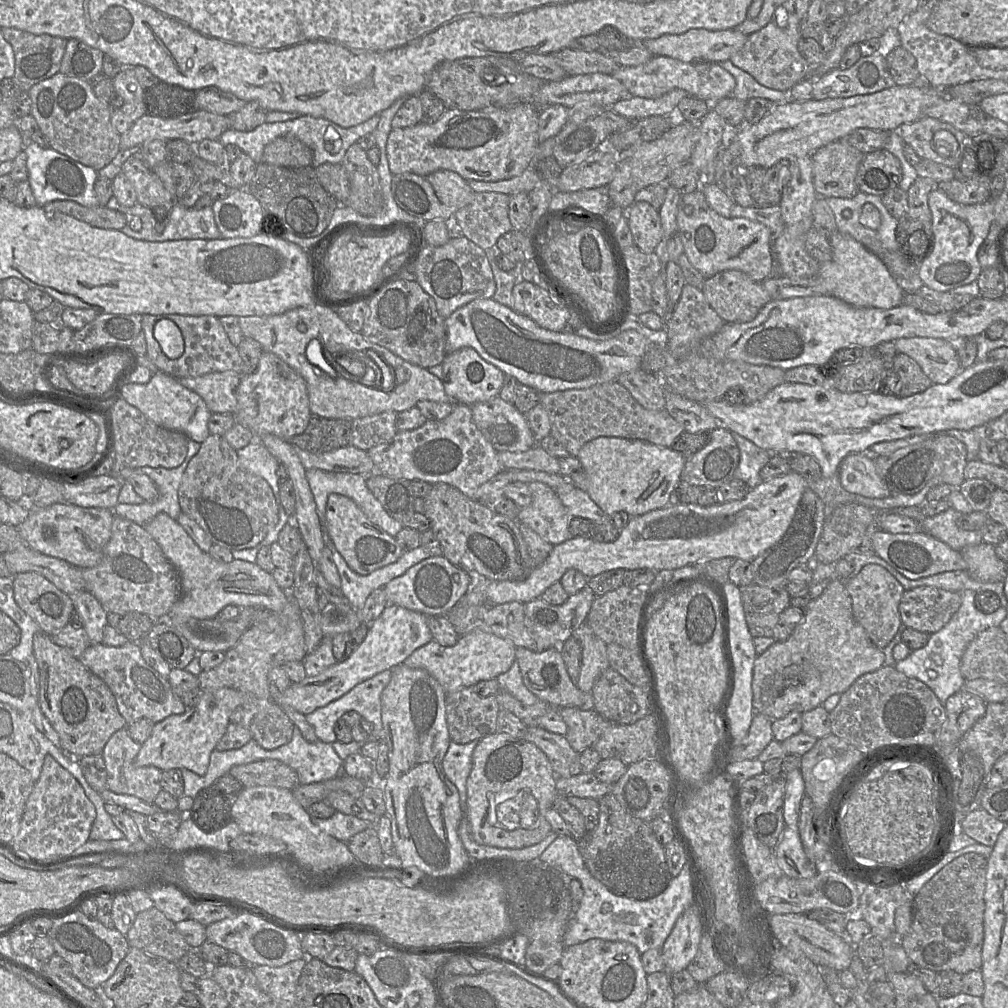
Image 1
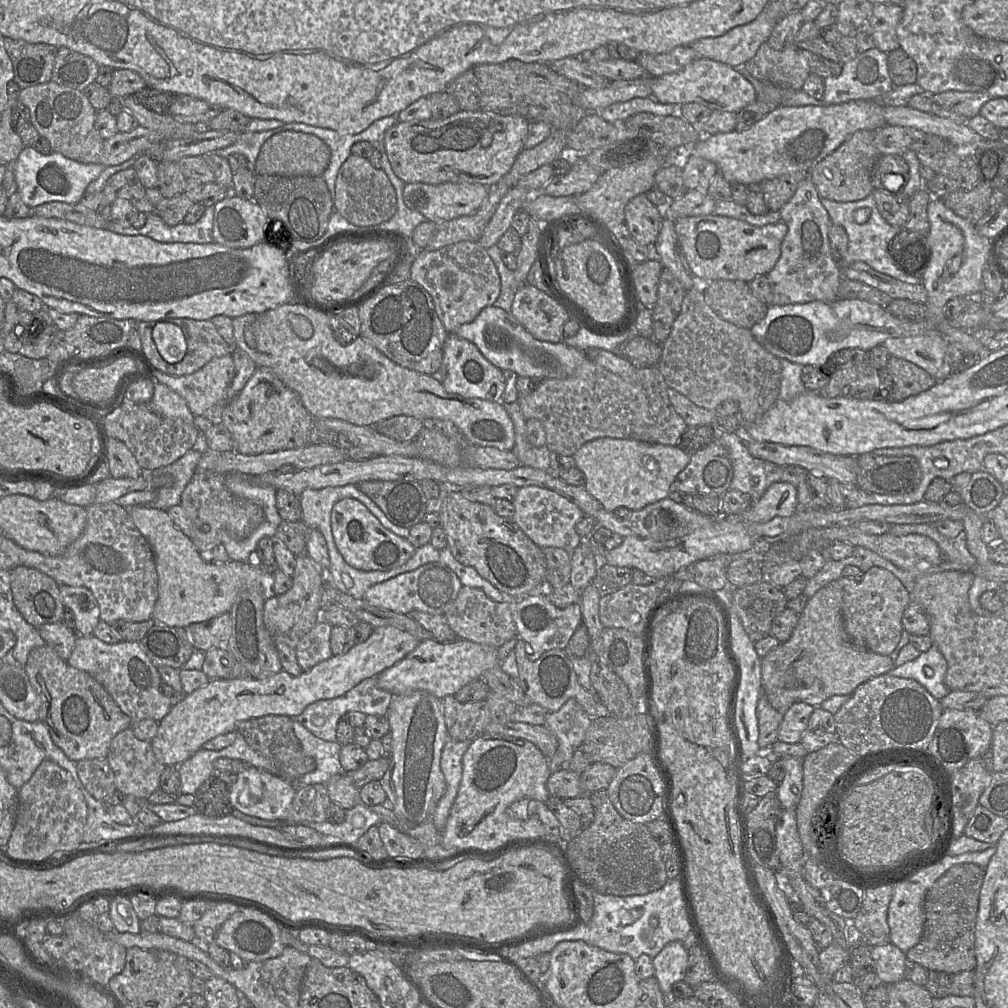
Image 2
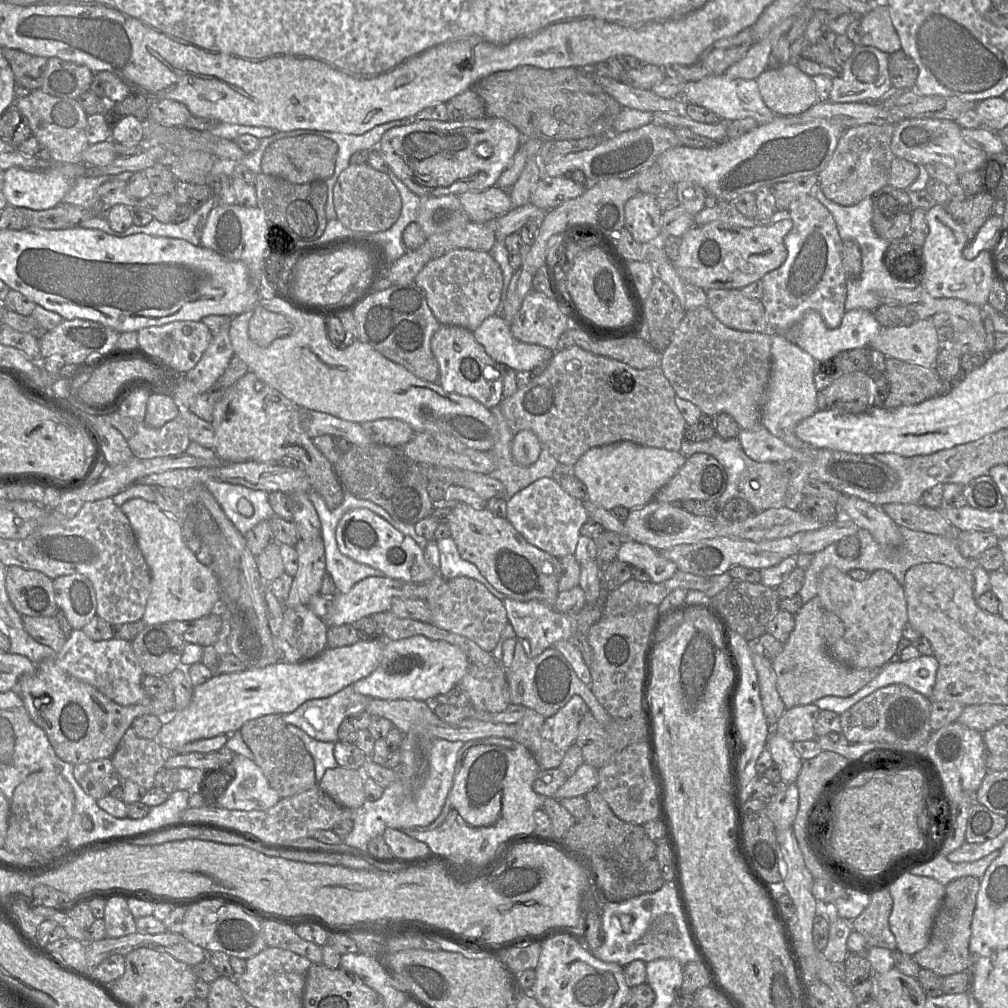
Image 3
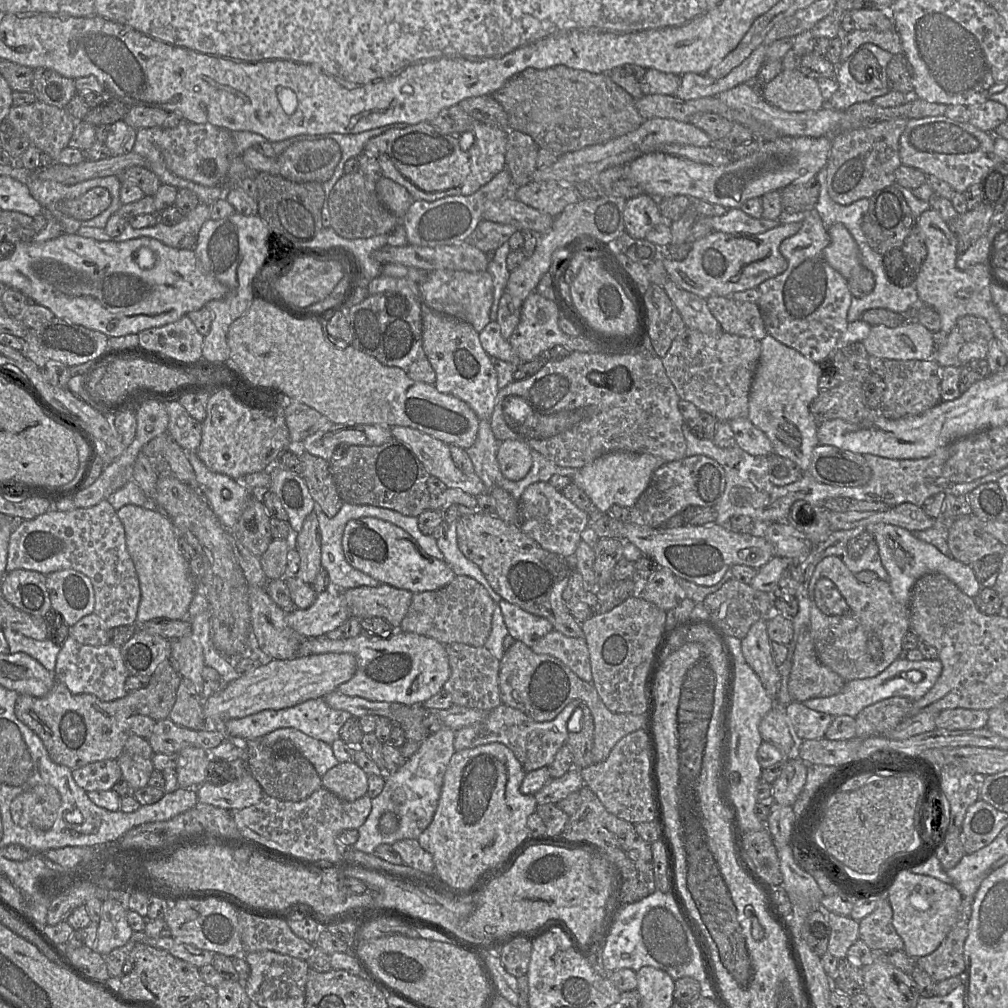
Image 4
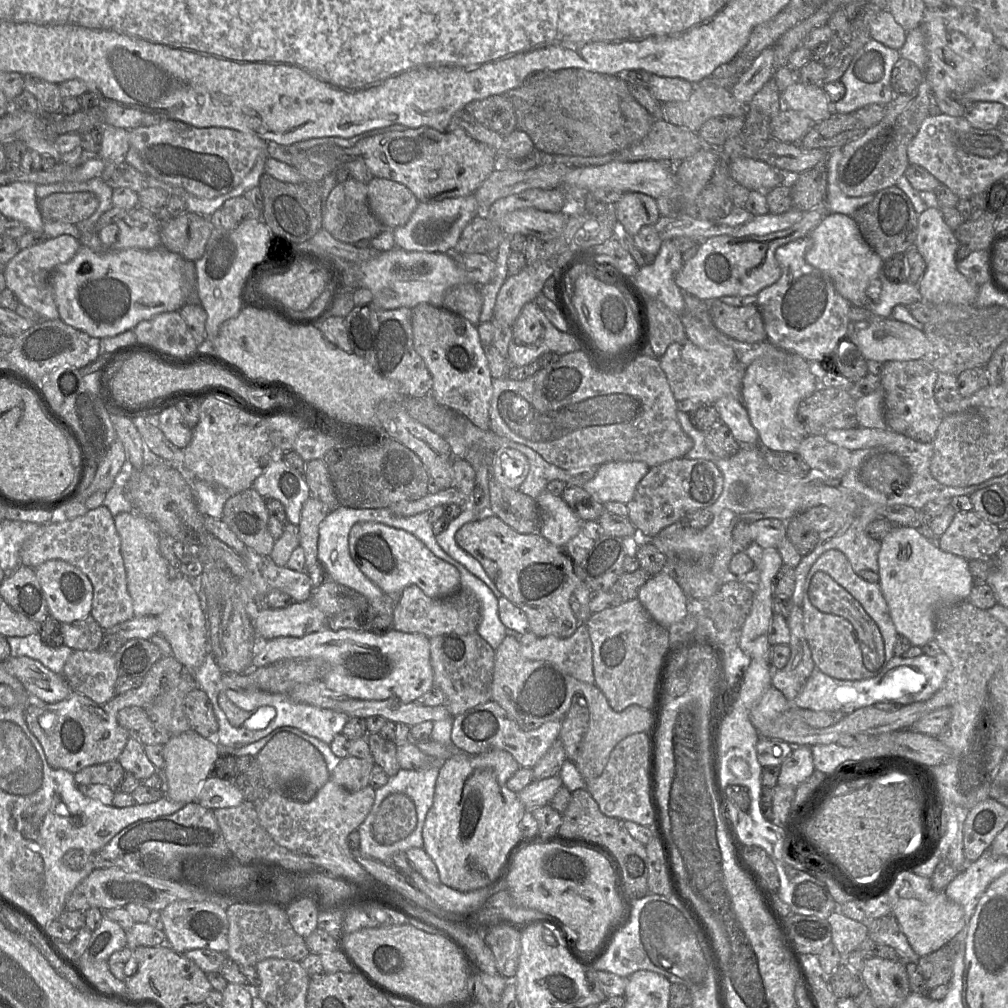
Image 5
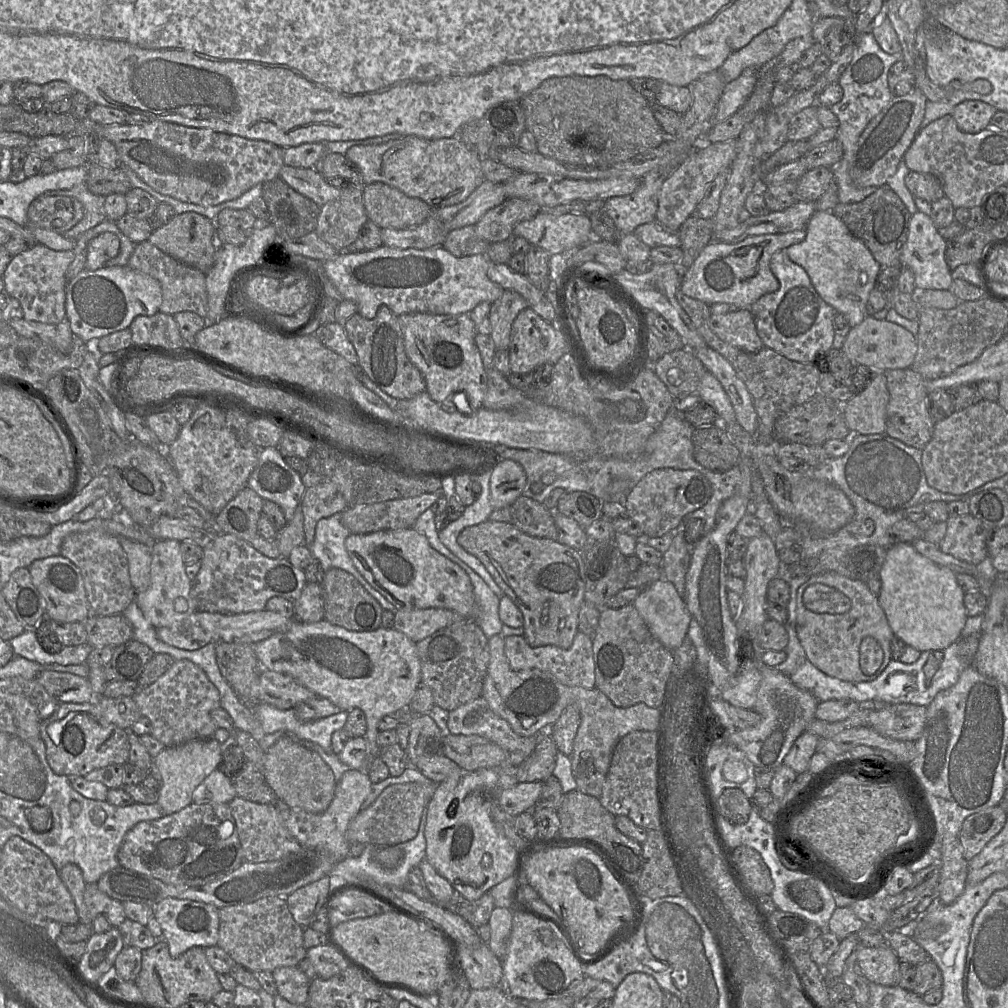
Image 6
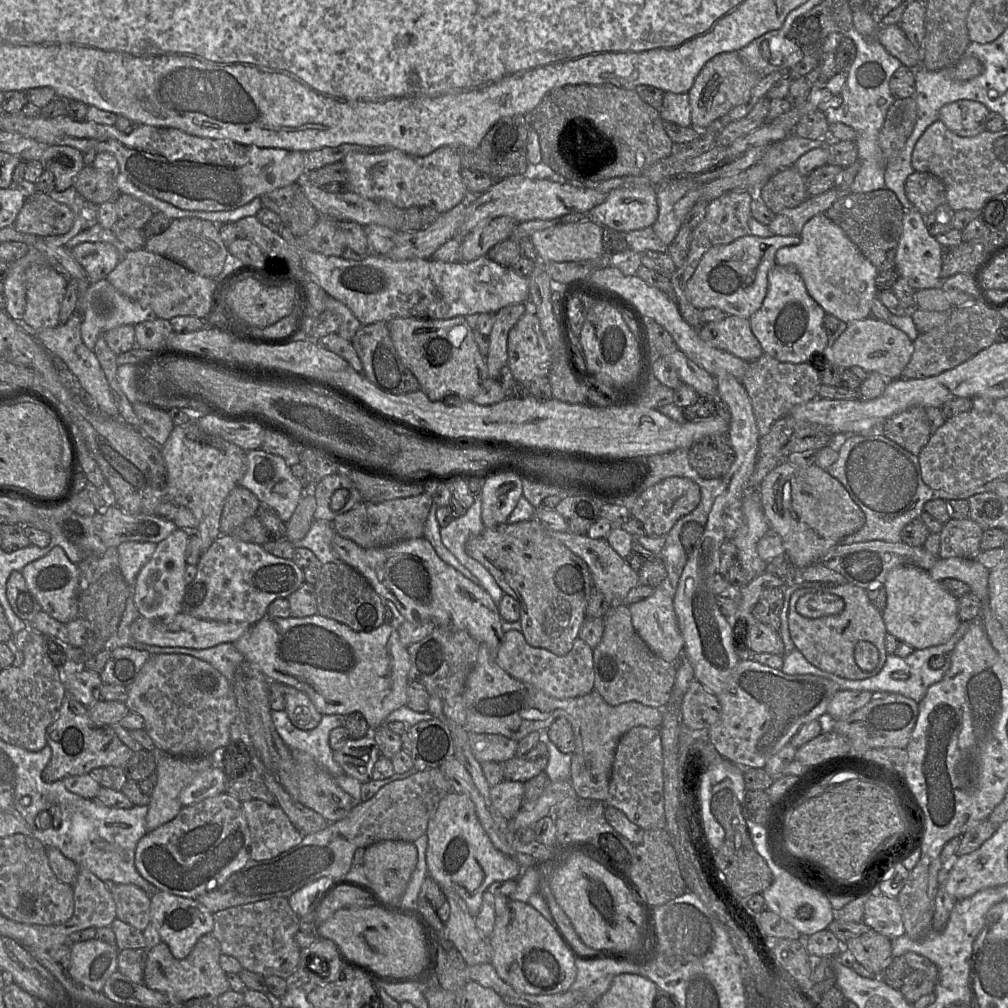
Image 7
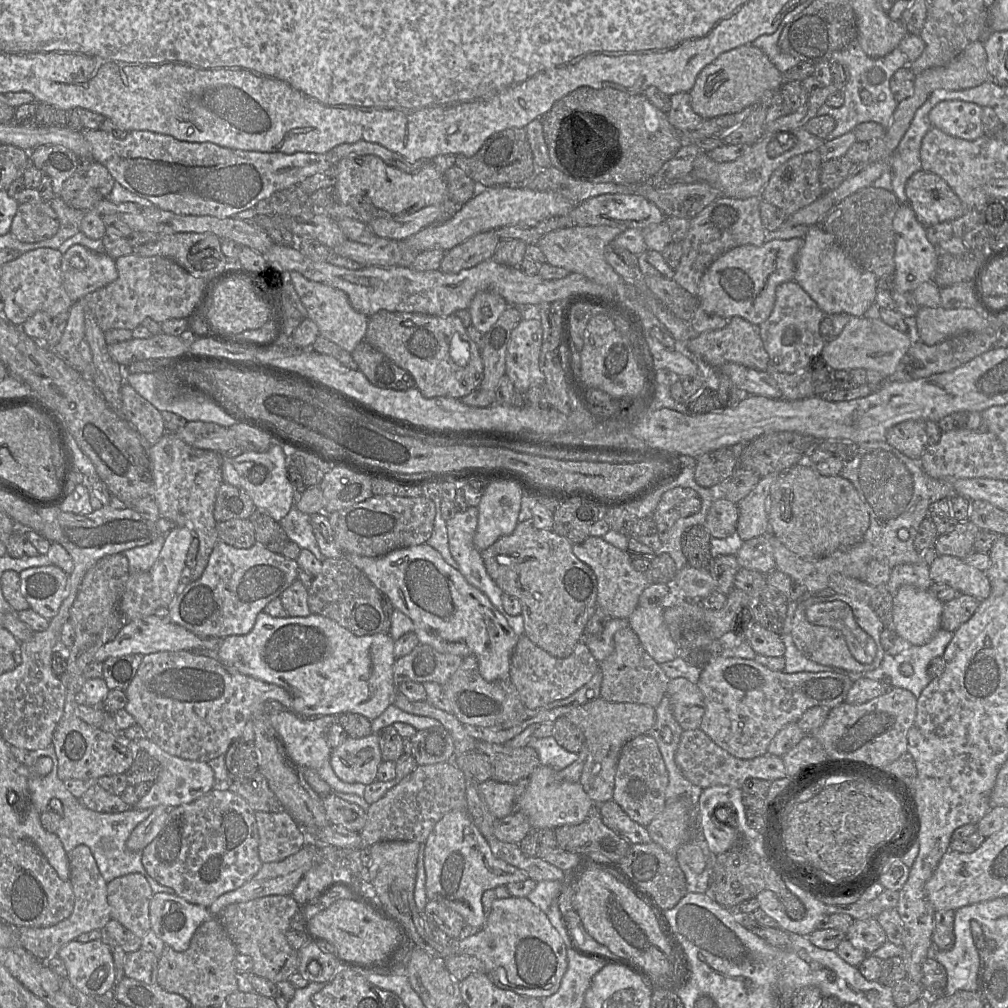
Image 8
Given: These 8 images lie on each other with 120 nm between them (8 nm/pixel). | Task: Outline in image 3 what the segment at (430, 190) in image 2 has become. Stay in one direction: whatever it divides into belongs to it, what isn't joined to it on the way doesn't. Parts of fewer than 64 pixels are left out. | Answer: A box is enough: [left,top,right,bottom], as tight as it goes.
[458,185,514,223]

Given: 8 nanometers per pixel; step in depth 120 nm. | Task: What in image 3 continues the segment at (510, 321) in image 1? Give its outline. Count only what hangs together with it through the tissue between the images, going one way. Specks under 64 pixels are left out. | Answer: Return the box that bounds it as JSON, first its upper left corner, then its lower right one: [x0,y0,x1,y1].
[473,316,554,372]

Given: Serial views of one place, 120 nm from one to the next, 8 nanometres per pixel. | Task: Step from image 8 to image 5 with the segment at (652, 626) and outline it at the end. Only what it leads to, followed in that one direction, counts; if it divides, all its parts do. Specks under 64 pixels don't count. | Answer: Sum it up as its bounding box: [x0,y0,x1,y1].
[637,572,689,628]

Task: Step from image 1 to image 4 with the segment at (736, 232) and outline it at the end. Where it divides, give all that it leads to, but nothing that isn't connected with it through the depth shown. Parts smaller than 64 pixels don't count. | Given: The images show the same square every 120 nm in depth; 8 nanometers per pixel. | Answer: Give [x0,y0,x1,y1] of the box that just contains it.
[664,221,801,299]

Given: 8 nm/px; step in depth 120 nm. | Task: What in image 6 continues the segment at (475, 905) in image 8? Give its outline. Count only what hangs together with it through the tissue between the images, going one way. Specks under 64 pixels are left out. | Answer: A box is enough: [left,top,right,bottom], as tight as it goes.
[425,767,518,901]

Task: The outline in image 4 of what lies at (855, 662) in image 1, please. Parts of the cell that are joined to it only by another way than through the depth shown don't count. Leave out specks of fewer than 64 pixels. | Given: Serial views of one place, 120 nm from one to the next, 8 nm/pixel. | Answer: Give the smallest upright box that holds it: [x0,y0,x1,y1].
[788,630,846,701]

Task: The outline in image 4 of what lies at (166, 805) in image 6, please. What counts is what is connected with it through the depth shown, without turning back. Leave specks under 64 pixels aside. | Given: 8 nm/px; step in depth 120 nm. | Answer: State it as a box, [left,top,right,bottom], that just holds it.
[176,747,211,789]

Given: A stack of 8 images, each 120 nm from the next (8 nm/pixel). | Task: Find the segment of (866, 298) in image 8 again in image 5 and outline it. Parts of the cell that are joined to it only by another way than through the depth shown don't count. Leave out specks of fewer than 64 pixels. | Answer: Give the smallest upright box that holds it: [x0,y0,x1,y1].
[805,213,883,307]

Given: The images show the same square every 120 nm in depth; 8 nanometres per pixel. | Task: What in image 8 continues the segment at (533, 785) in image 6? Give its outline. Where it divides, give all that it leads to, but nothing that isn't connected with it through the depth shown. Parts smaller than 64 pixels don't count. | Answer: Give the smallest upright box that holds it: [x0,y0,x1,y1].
[479,779,515,818]

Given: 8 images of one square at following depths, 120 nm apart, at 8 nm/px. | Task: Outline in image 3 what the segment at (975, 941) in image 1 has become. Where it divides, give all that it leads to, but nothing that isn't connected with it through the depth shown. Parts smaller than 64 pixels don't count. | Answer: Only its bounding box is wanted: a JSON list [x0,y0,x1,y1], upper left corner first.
[912,876,980,977]

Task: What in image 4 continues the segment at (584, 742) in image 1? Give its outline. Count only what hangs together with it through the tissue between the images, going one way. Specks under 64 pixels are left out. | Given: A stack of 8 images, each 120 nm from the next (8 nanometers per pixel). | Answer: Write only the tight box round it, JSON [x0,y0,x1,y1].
[454,700,580,772]

